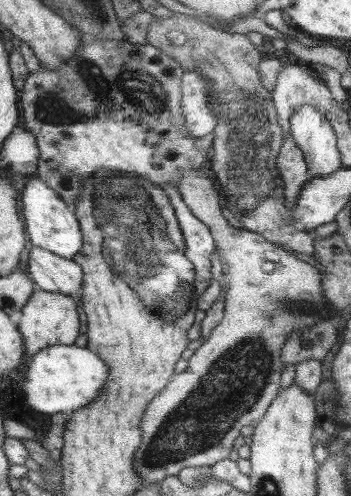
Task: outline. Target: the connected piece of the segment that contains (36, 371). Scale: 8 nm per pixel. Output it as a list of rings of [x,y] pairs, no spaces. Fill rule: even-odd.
[[[58,344],[44,348],[30,358],[22,391],[31,408],[43,414],[53,416],[63,413],[67,418],[71,418],[75,411],[95,403],[95,399],[99,398],[107,384],[107,378],[110,378],[110,369],[91,348],[81,348],[77,344],[71,346]]]

